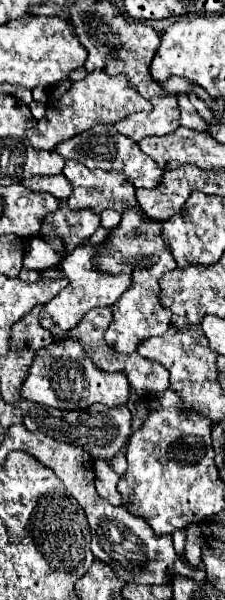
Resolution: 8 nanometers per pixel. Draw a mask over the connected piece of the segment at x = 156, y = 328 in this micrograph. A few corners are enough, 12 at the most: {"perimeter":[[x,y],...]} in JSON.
{"perimeter":[[141,206],[99,244],[93,266],[129,274],[105,342],[133,354],[169,330],[159,278],[177,264],[163,222]]}

